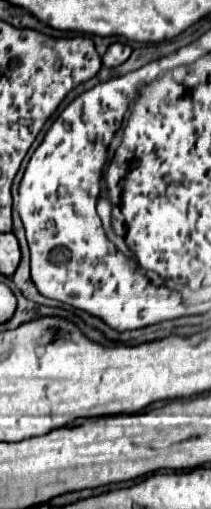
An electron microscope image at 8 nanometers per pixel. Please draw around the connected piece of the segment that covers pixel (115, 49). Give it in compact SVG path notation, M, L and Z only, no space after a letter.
M111 44L109 50L107 50L105 56L103 56L103 66L107 66L107 68L119 66L119 64L123 64L129 56L131 56L131 46L125 46L125 44Z

